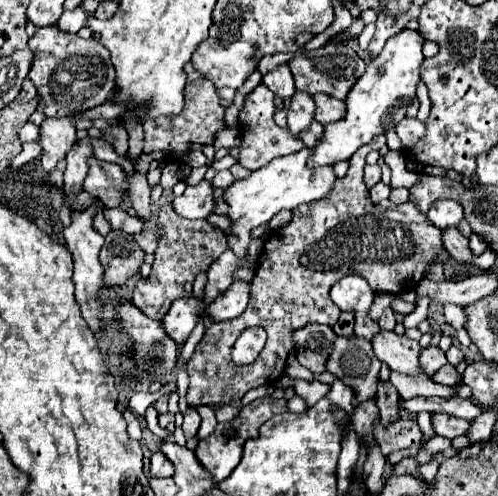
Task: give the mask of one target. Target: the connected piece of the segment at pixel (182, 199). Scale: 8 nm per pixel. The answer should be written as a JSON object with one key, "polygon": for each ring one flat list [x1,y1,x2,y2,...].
{"polygon":[[206,179,198,185,188,185,186,191,174,199,176,213,186,219,206,219,214,207,214,185]]}

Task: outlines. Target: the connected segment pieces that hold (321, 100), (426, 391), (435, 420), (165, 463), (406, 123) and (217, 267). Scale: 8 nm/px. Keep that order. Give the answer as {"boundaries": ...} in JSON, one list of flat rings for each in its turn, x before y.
{"boundaries":[[[316,93,314,101,316,101,316,115,314,115,314,119,318,123,328,125,328,123,344,119,344,111,346,111,344,101,332,99,330,95,324,95,324,93]],[[394,373,390,375,390,383,398,389,402,399,412,399,412,397,464,397,464,399,472,399,472,389,468,385,460,385,460,387,448,387,442,383,434,383,428,381,424,377,408,377,402,373]],[[432,413,432,427,442,437,454,439,458,435,464,435,468,425,470,421,466,419,454,419,452,415,446,415,446,413]],[[158,451,158,453,154,453,152,459,150,459,150,473,152,473,154,477,172,477,172,475,174,475,174,467,172,467,172,463]],[[404,119,396,125,396,133,402,141,402,149,408,149,408,147,414,147,424,135,426,135,426,125,420,123,418,119]],[[228,249,208,267,208,283,204,289,206,303,216,299,222,291,226,291,226,287,230,287,236,267,240,267,240,259,236,259,236,255,232,255,232,251]]]}

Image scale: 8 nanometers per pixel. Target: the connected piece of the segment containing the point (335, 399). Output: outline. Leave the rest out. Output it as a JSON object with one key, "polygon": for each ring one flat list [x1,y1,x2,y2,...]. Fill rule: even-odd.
{"polygon":[[336,379,332,385,330,385,330,391,328,391,328,397,330,401,344,409,348,415,352,415,352,389,350,387,344,387,344,383,340,383,340,379]]}

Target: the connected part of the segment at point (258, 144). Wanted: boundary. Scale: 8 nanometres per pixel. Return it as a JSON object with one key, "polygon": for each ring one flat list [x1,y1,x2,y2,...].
{"polygon":[[260,83,248,95,248,99,244,103,244,109,240,113,240,129,242,129,242,143,238,147,238,151,240,151,240,165,244,165,250,171,260,169,260,167,268,165,272,159,296,153,296,151,300,151,304,147,304,143,300,139,294,139,288,129,280,129,274,123,276,107,274,107,272,99,274,99,272,91,268,87,264,87,264,83]]}

